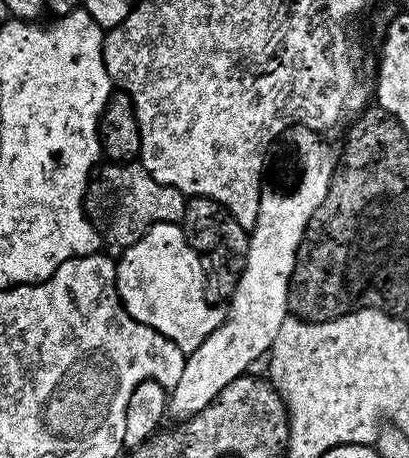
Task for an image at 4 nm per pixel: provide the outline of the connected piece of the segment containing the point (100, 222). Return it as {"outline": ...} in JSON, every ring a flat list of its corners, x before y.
{"outline":[[107,162,94,173,87,186,85,207,91,225,99,232,100,241,111,248,131,248,153,226,182,225,187,213,188,197,173,186,157,182,139,162]]}

